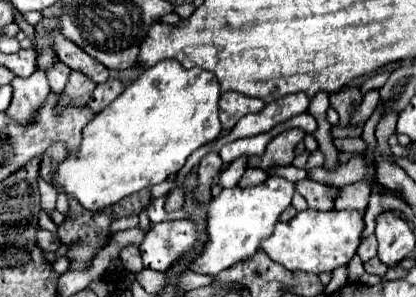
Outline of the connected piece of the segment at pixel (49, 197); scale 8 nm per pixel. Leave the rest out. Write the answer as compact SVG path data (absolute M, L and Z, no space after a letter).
M42 178L38 182L40 186L40 194L42 194L42 208L46 214L52 214L52 210L56 210L56 190L52 184L46 184Z

